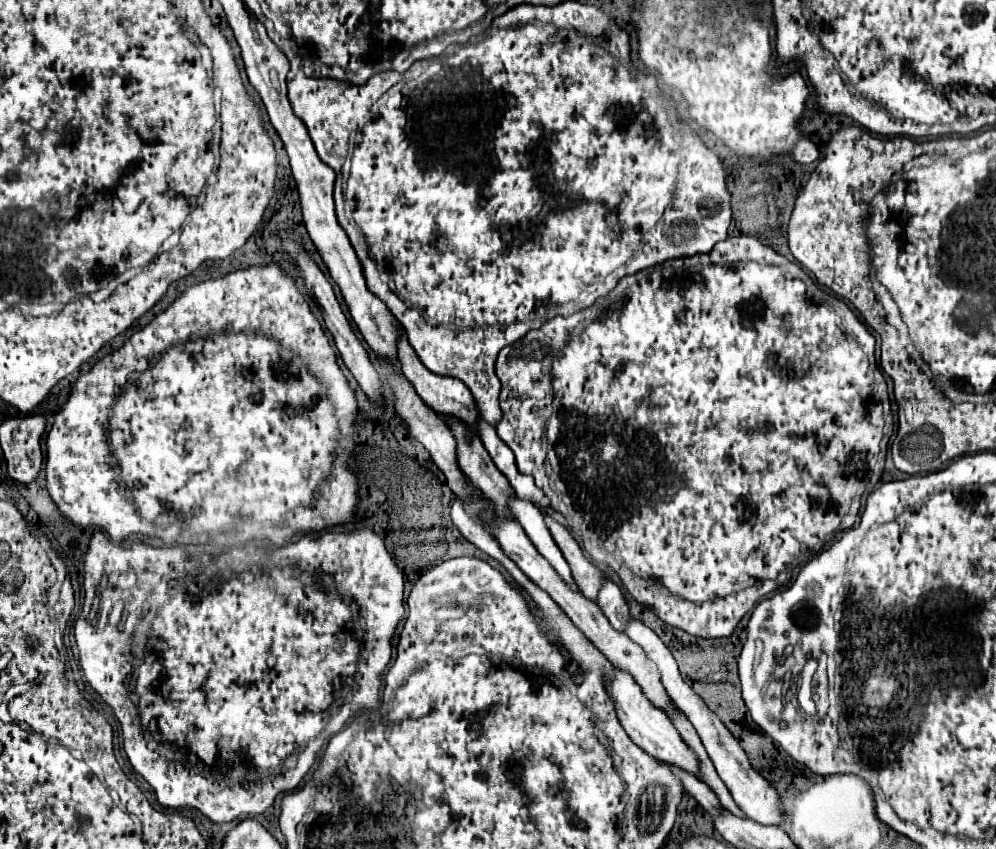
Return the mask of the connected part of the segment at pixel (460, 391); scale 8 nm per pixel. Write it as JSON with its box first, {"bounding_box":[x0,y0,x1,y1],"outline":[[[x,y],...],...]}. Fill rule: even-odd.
{"bounding_box":[397,333,477,433],"outline":[[[405,333],[399,335],[399,341],[397,341],[397,361],[401,365],[401,371],[403,375],[411,381],[411,385],[415,387],[415,391],[419,393],[419,397],[425,401],[425,405],[429,405],[435,413],[439,415],[453,415],[457,419],[463,419],[471,425],[473,433],[477,431],[475,429],[475,419],[477,419],[477,405],[475,405],[475,399],[471,397],[471,391],[465,387],[463,381],[459,379],[453,379],[453,377],[441,377],[441,375],[435,375],[431,373],[429,369],[425,369],[419,361],[419,357],[415,357],[415,351],[411,349]]]}

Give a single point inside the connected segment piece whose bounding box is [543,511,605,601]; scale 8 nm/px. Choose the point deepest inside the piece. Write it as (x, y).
(587, 576)

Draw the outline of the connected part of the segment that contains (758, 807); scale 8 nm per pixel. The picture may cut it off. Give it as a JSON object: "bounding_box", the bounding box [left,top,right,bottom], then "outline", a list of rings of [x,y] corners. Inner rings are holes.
{"bounding_box":[627,617,783,825],"outline":[[[629,617],[627,621],[627,637],[631,637],[631,641],[637,641],[639,647],[647,653],[647,659],[651,659],[657,669],[659,669],[659,675],[663,679],[663,685],[671,697],[671,701],[687,715],[687,719],[693,723],[695,731],[699,733],[705,749],[707,749],[707,755],[709,759],[713,761],[719,777],[723,779],[723,783],[727,785],[727,789],[731,791],[735,803],[747,813],[749,819],[761,823],[761,825],[781,825],[783,823],[783,813],[781,813],[781,805],[779,805],[779,793],[749,765],[747,761],[747,755],[745,751],[741,749],[741,745],[735,741],[733,733],[719,721],[719,717],[715,713],[711,713],[711,709],[707,709],[707,705],[697,697],[697,693],[683,681],[679,669],[677,669],[677,663],[671,655],[671,651],[665,647],[665,643],[657,637],[657,633],[649,627],[645,627],[639,619],[635,617]]]}

